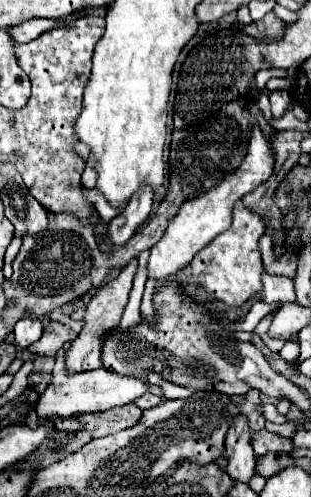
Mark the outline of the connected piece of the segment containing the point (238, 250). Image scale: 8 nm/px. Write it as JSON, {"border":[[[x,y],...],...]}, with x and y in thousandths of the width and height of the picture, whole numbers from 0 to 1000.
{"border":[[[775,404],[749,416],[743,457],[723,469],[698,473],[691,485],[672,489],[614,525],[614,553],[633,565],[633,573],[666,586],[672,598],[717,606],[743,618],[768,618],[801,598],[820,598],[846,581],[846,573],[839,573],[846,529],[839,529],[833,493],[826,493],[833,477],[846,473],[846,461],[852,461],[846,445],[820,429],[788,421]]]}

